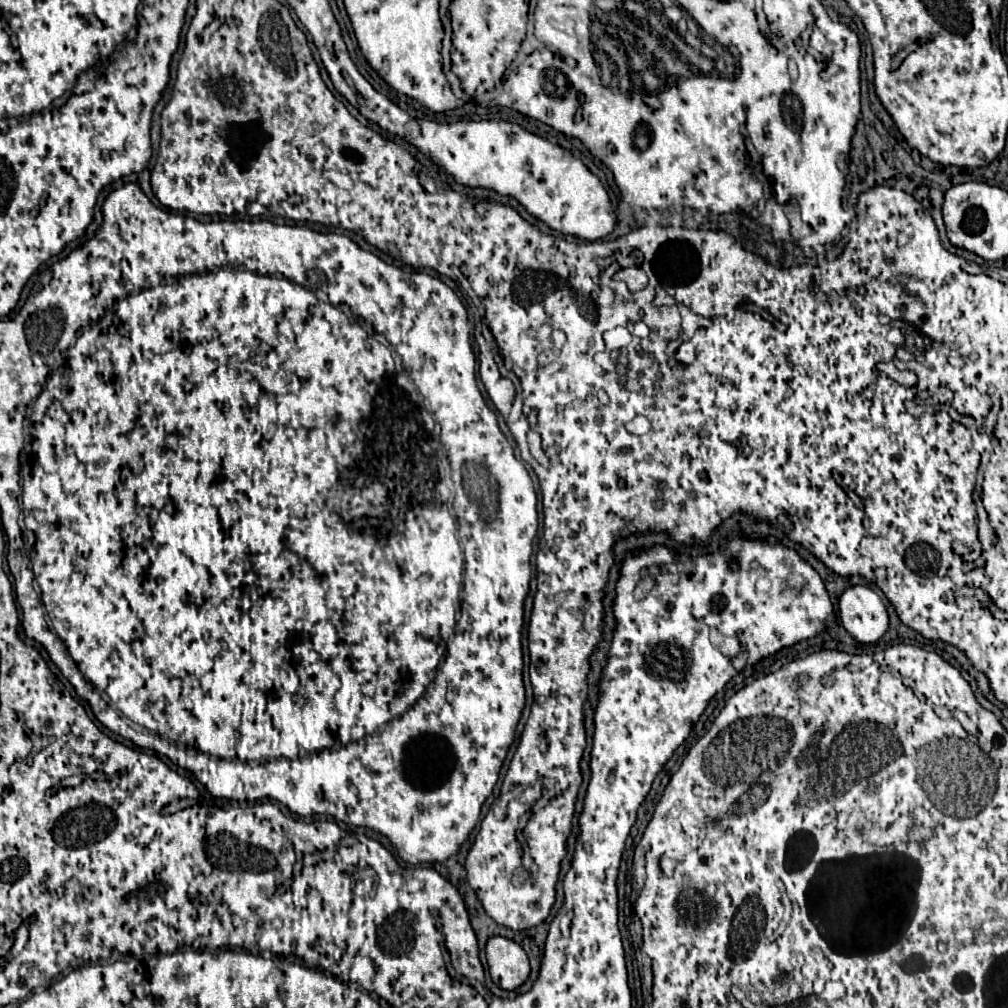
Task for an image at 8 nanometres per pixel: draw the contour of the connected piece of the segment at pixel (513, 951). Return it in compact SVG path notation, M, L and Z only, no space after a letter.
M502 936L488 940L486 962L492 982L504 990L520 988L530 976L530 962L526 952L516 942Z

